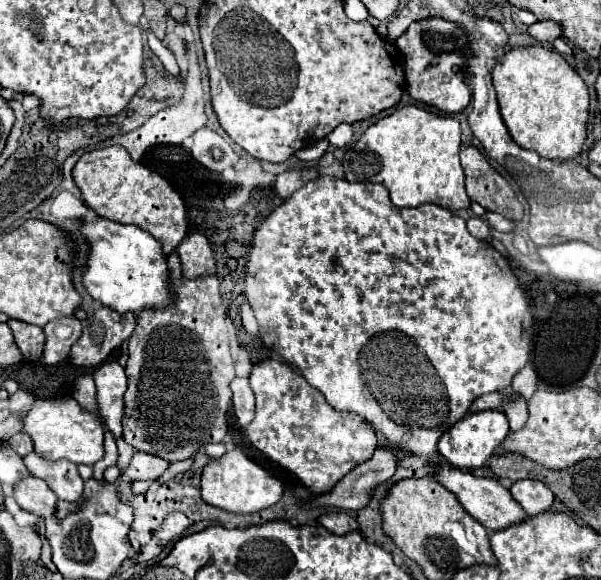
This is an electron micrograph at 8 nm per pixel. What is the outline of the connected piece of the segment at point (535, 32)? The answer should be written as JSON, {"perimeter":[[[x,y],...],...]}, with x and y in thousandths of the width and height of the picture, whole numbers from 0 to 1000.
{"perimeter":[[[912,34],[912,38],[889,38],[885,45],[879,45],[879,59],[895,72],[918,72],[935,59],[935,52],[925,38]]]}

